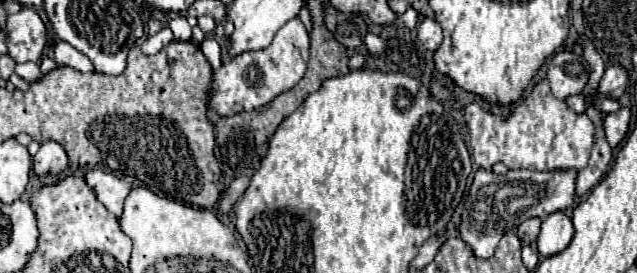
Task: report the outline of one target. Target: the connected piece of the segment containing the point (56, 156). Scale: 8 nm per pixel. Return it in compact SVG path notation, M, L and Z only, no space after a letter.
M44 142L34 156L34 174L36 176L60 176L68 168L68 158L64 148L58 142Z

